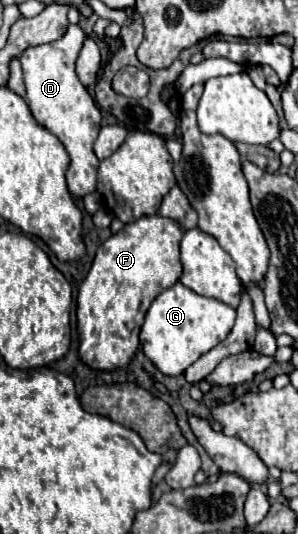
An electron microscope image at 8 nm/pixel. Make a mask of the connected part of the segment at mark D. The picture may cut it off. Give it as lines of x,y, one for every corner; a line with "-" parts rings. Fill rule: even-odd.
69,24
67,32
59,40
49,44
29,46
21,54
21,66
27,88
25,102
31,108
35,120
41,126
45,126
49,132
53,132
69,152
71,164
67,170
67,184
73,196
85,196
95,190
97,168
99,168
99,160
93,152
93,142
101,128
99,124
101,110
75,74
75,60
83,46
83,38
85,32
79,26

